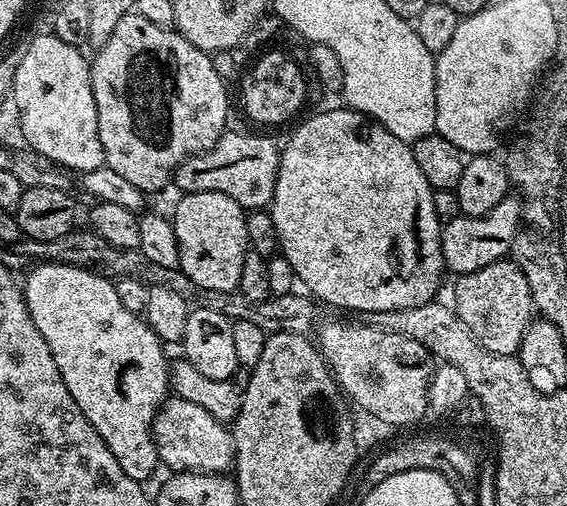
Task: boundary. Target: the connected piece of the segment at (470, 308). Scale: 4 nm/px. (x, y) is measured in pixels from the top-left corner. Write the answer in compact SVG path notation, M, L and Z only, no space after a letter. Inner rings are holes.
M501 260L469 274L459 275L455 281L456 287L452 290L456 297L454 309L462 324L470 328L474 340L478 340L486 352L494 352L498 356L519 355L522 336L534 321L530 284L522 268L515 261Z

